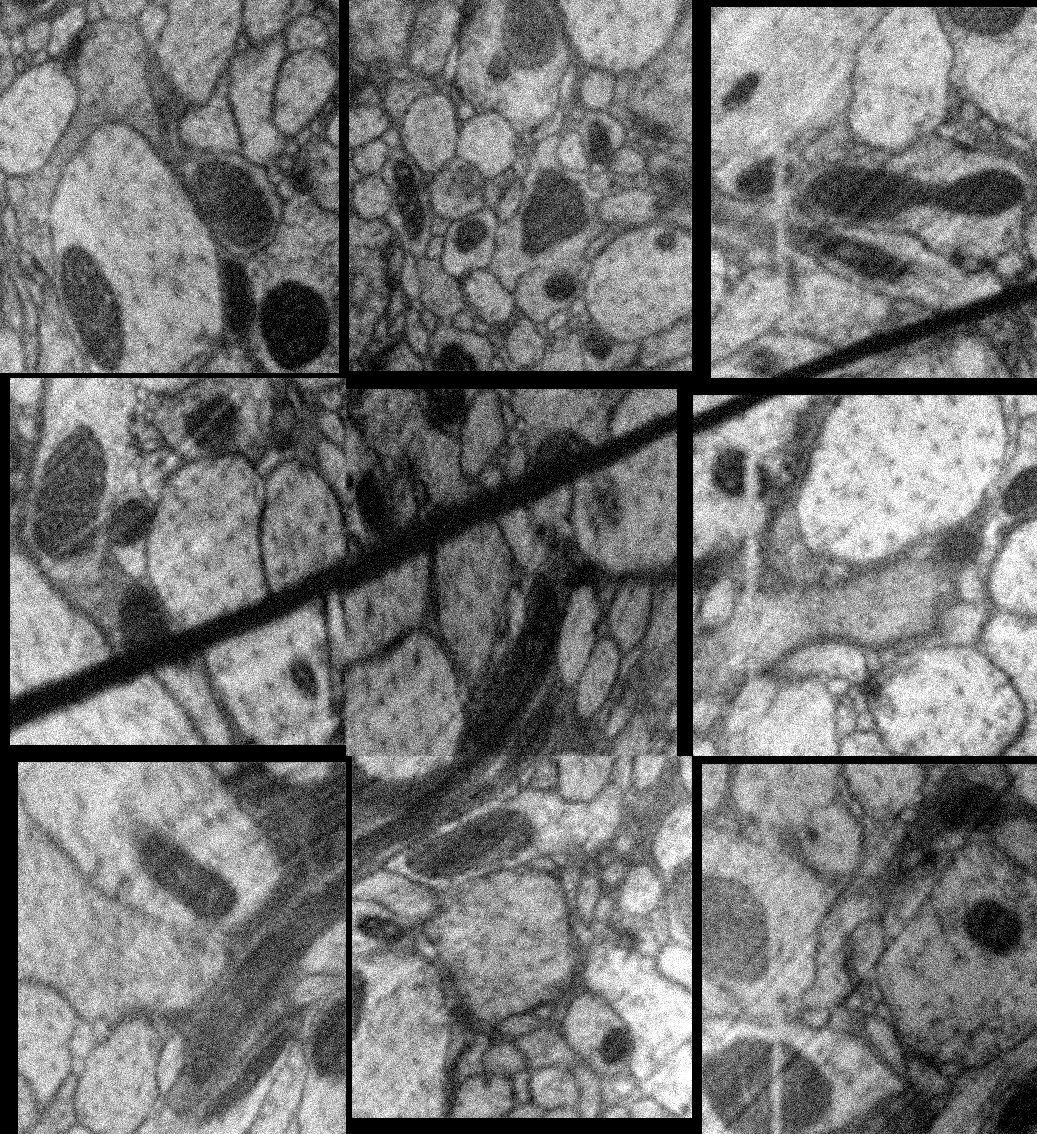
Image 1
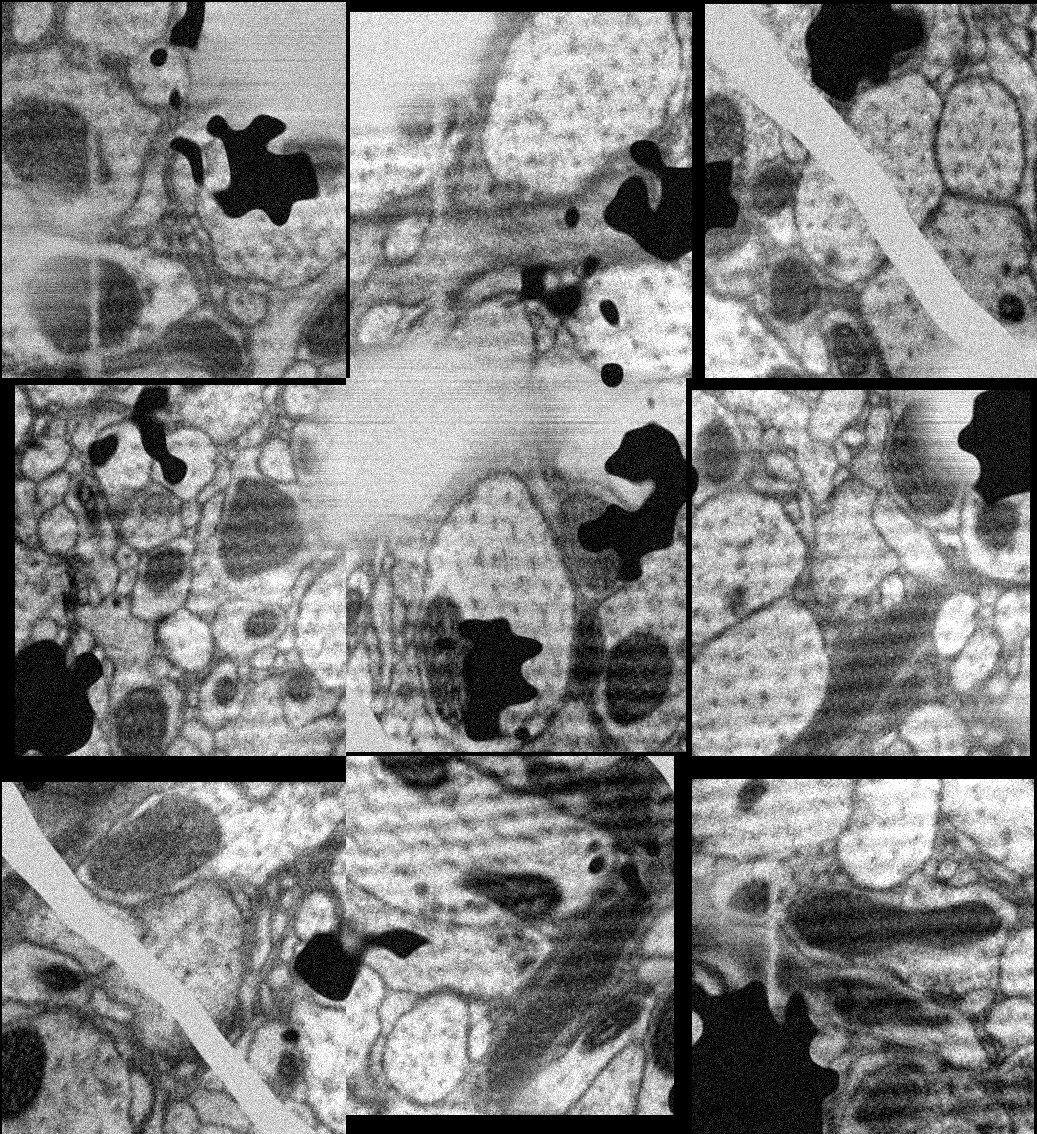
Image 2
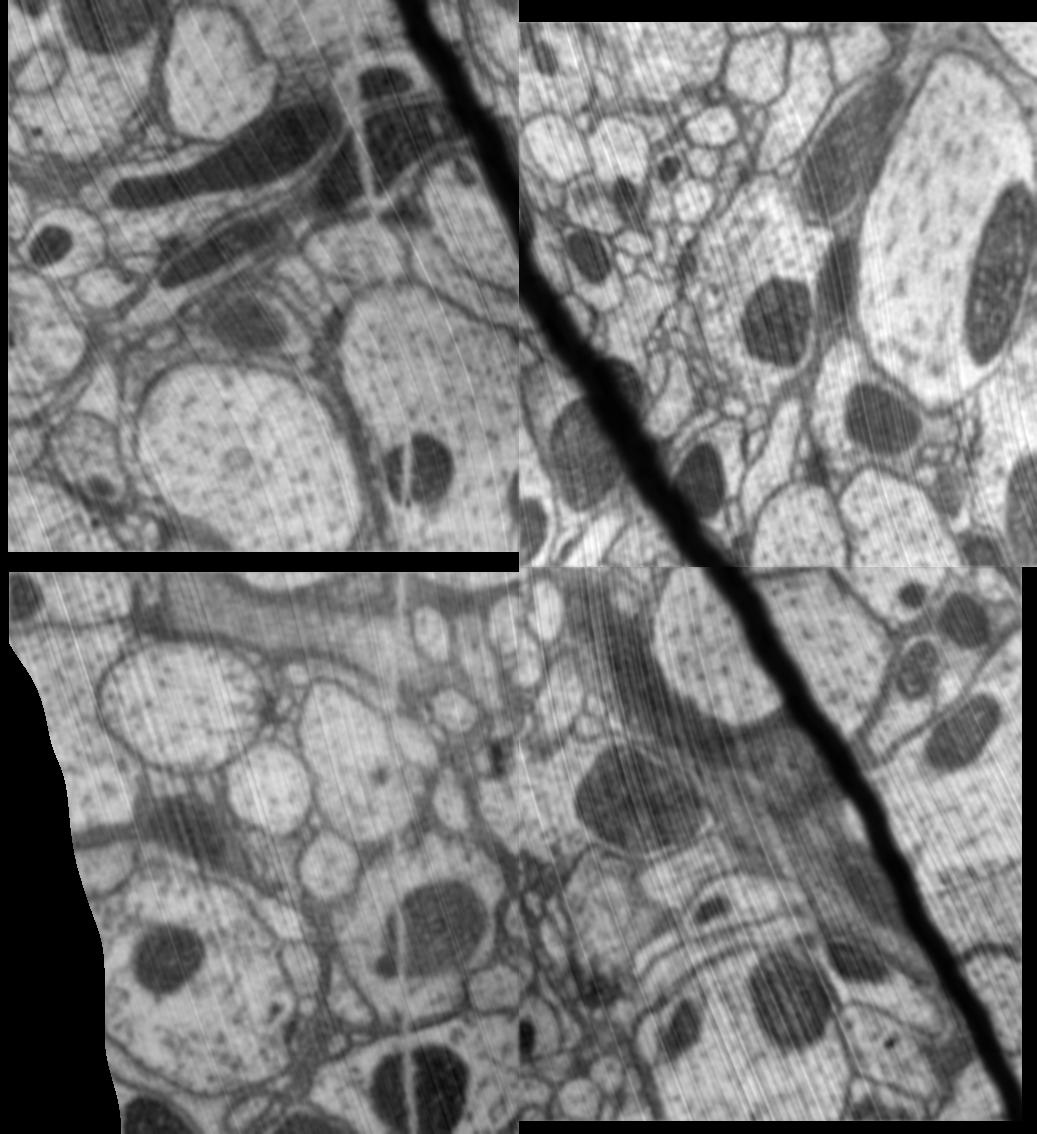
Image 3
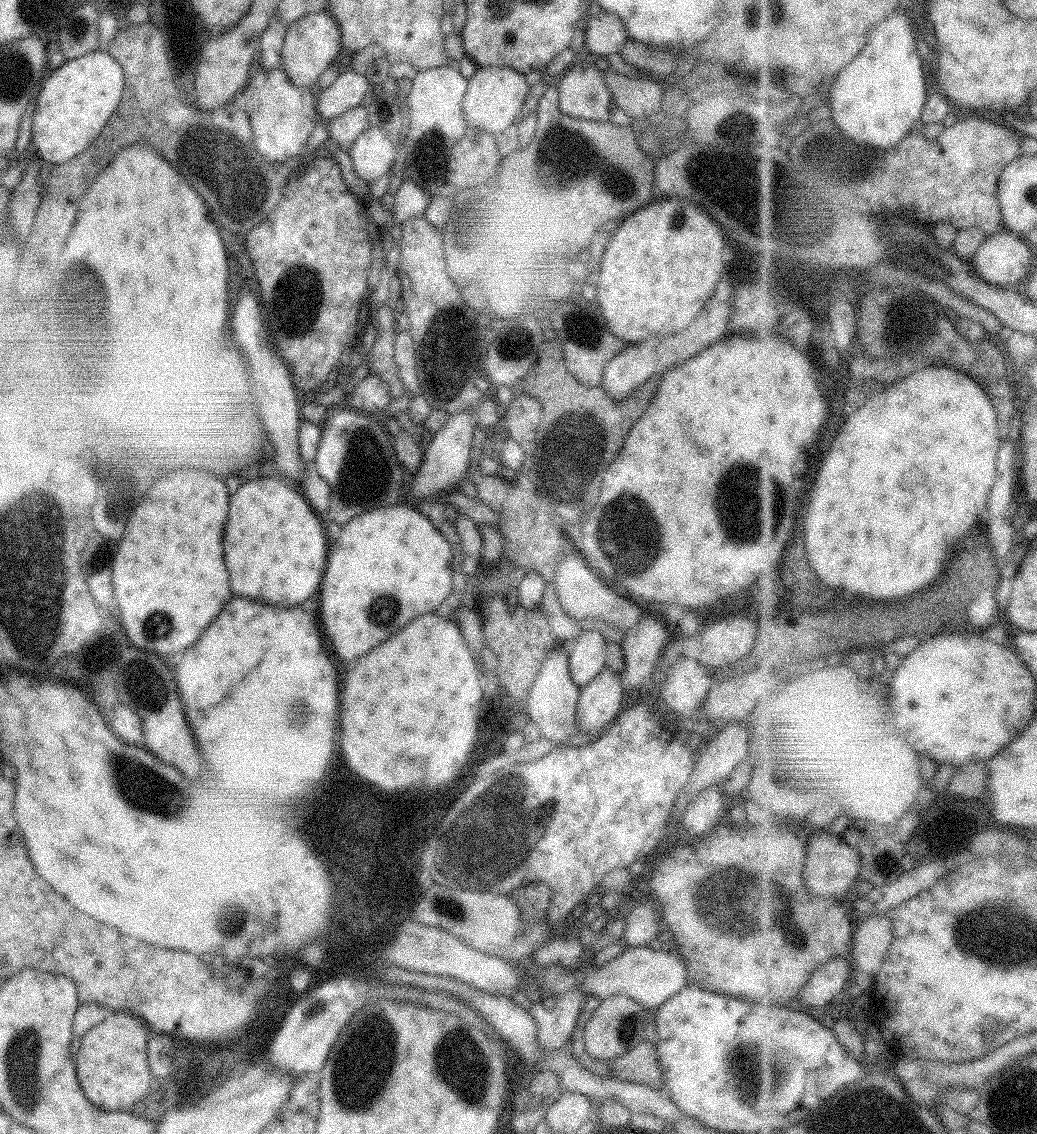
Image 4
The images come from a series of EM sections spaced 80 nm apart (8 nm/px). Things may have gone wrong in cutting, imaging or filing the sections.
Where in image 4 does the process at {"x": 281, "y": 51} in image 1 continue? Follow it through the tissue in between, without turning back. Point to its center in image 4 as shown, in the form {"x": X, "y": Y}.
{"x": 281, "y": 118}

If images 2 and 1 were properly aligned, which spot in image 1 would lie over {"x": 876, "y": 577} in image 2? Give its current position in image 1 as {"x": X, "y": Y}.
{"x": 500, "y": 596}

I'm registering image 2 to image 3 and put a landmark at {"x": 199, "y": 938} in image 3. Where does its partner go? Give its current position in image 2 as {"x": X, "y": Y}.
{"x": 285, "y": 144}

